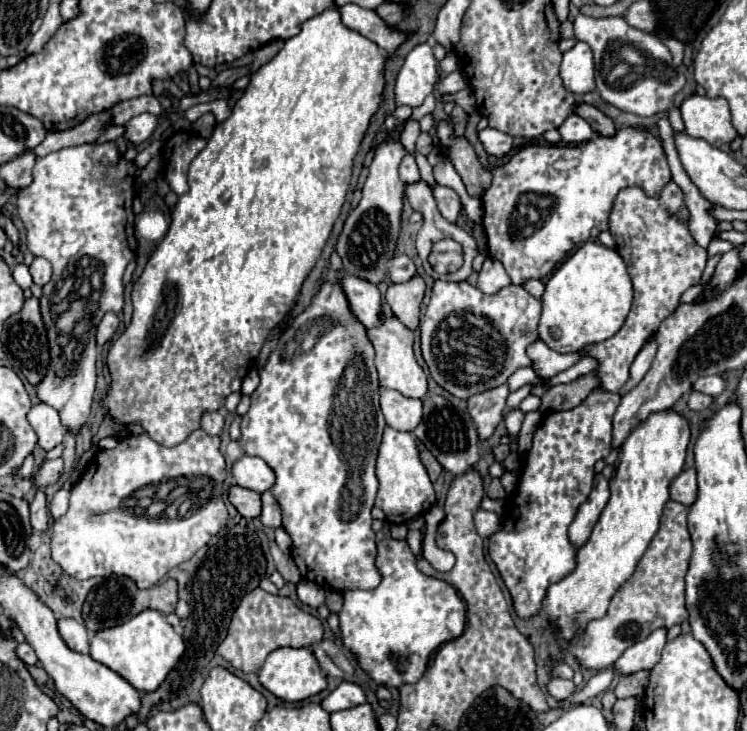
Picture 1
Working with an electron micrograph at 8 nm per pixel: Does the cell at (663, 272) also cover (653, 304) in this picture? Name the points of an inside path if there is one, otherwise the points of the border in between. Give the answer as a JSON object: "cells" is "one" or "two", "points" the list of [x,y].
{"cells":"one","points":[[669,279],[648,301]]}

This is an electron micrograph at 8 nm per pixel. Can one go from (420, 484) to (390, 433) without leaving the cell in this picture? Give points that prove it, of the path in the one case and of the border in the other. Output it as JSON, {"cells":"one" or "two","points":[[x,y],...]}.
{"cells":"one","points":[[421,482],[391,443]]}

